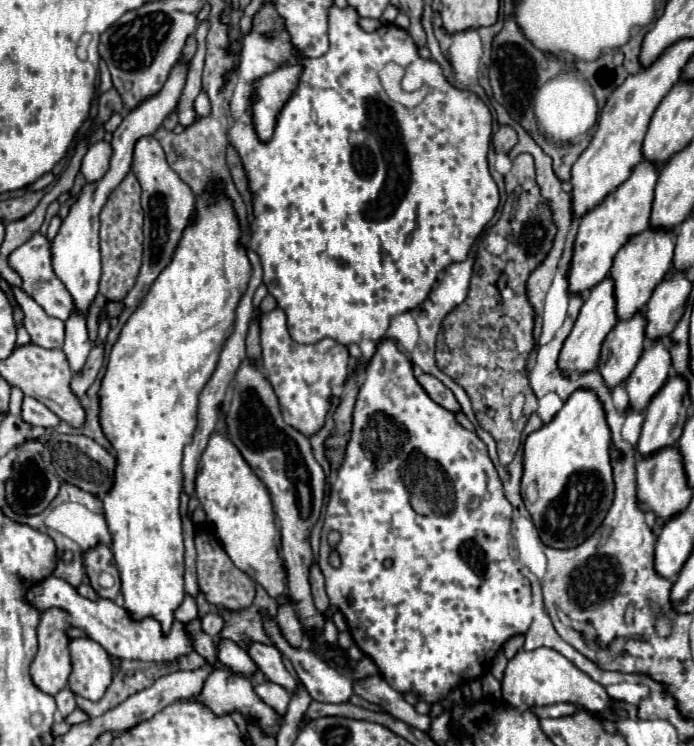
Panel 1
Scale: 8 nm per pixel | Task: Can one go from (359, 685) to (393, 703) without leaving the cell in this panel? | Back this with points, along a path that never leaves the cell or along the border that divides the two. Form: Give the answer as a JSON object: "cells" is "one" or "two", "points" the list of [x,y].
{"cells":"one","points":[[379,688]]}

